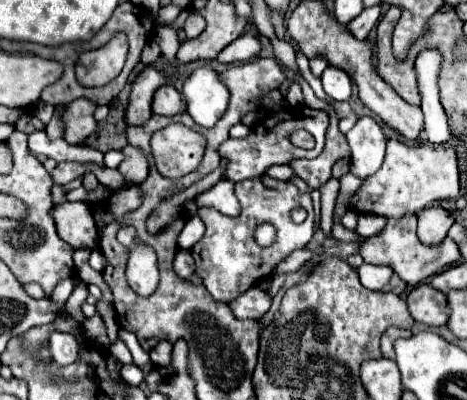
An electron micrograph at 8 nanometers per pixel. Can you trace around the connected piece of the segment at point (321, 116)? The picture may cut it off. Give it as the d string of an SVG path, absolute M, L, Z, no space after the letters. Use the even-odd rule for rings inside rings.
M298 105L298 107L286 107L280 113L270 113L266 115L262 121L258 121L254 125L254 131L250 137L246 139L228 139L220 145L220 157L228 157L230 165L226 167L226 179L234 179L234 181L244 181L244 179L254 179L258 175L264 175L264 171L270 165L282 165L282 163L290 163L292 159L314 159L322 149L324 149L324 135L328 129L328 115L326 111L316 111L310 109L306 105ZM298 129L306 129L316 137L316 147L312 151L306 149L298 149L296 145L290 141L290 133L298 131Z

